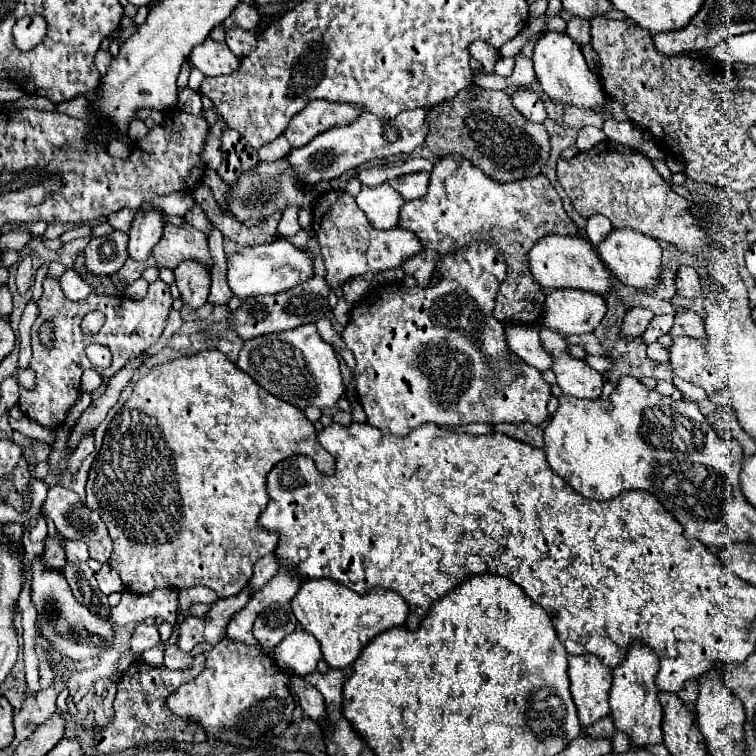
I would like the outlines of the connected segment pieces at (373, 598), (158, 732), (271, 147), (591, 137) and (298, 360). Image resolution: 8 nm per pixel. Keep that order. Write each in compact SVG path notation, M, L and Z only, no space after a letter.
M332 579L304 581L294 599L290 601L290 607L302 629L318 639L324 661L332 669L350 667L376 635L392 627L402 627L408 617L408 605L400 595L388 593L386 589L360 595Z
M198 653L194 657L192 667L170 671L166 667L148 665L142 659L136 659L124 673L118 683L118 693L114 699L114 717L104 727L98 729L94 737L94 745L102 755L126 751L130 747L146 747L148 743L156 741L174 741L174 743L204 743L206 733L190 721L184 721L176 717L174 713L168 713L164 709L164 701L168 693L178 689L182 683L188 683L198 677L198 673L204 669L204 653Z
M280 135L278 139L266 143L266 145L262 145L258 149L258 157L264 159L264 161L274 161L274 159L280 159L280 157L284 157L288 153L290 153L290 145L288 145L284 135Z
M584 127L584 129L578 133L576 145L578 145L580 151L588 151L588 149L592 149L594 145L598 145L598 143L604 141L604 139L606 139L606 135L604 135L602 129L598 129L598 127Z
M312 323L296 327L292 331L272 333L264 337L256 337L244 343L236 365L248 373L260 387L270 391L274 397L304 409L308 405L314 407L334 407L338 397L344 393L340 363L334 355L334 349L322 341L316 327Z

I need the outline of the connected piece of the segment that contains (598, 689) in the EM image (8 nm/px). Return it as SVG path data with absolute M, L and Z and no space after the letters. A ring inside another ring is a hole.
M570 655L568 663L568 677L570 677L570 691L572 699L578 709L578 719L582 727L590 727L592 723L604 719L610 713L610 689L612 689L612 669L606 667L600 659L594 655Z

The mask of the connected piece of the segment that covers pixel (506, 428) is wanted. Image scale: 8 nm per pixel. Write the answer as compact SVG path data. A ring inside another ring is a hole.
M508 423L508 425L496 425L494 431L500 431L508 437L514 437L514 439L520 439L522 443L542 447L542 429L540 427L534 427L534 425L528 425L528 423L520 423L520 425Z

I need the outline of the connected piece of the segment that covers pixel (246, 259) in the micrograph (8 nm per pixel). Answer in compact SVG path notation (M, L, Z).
M276 239L266 245L246 247L244 253L228 257L228 287L240 299L250 295L266 295L288 291L314 277L314 255L292 245L288 239Z

